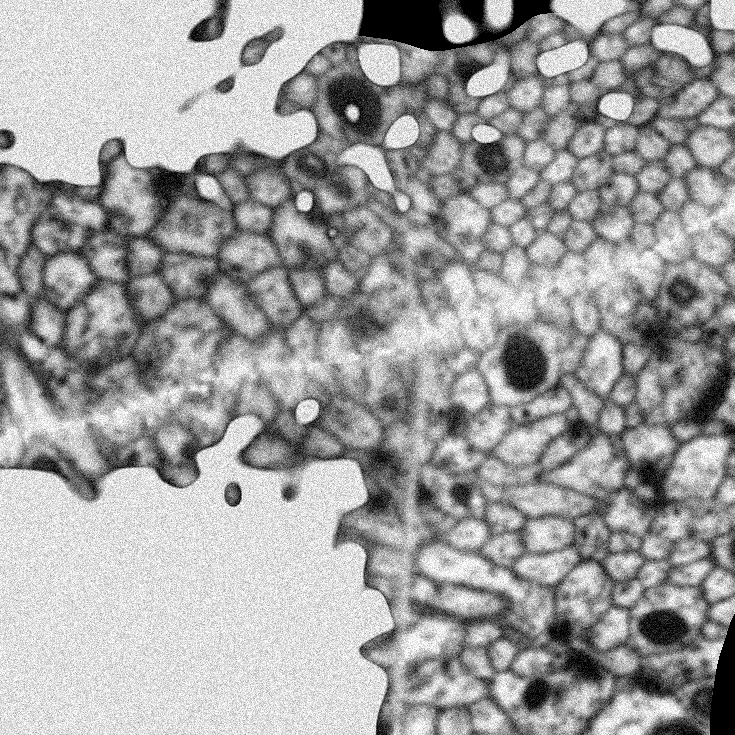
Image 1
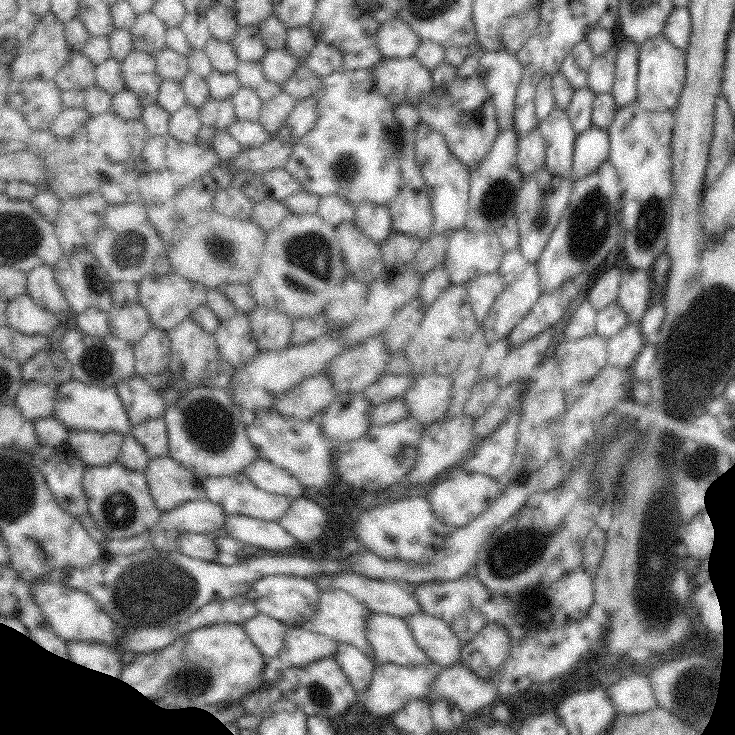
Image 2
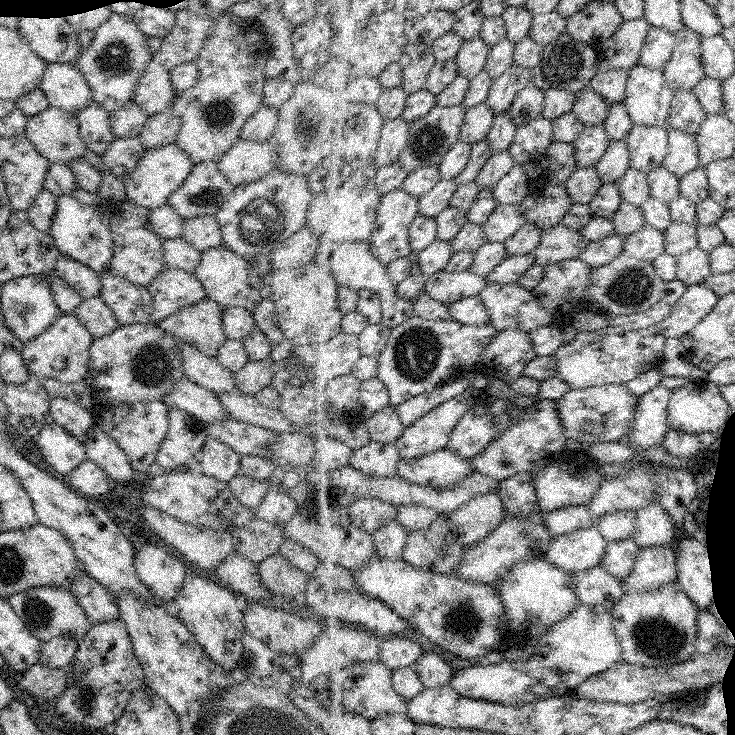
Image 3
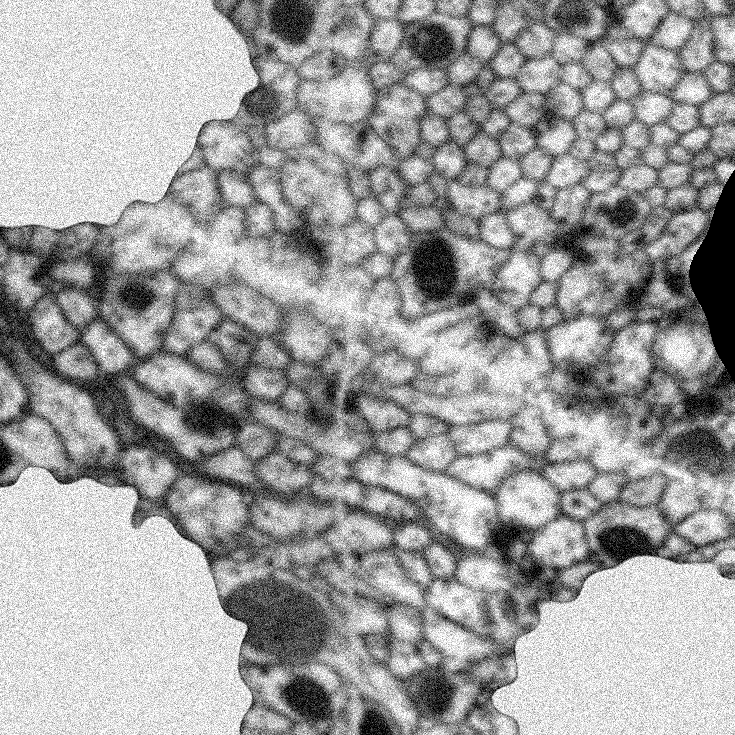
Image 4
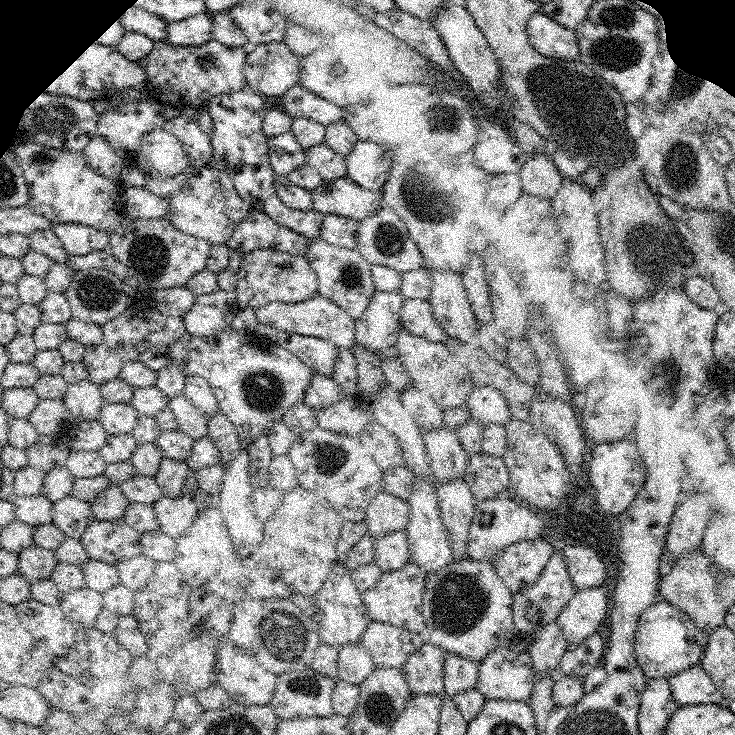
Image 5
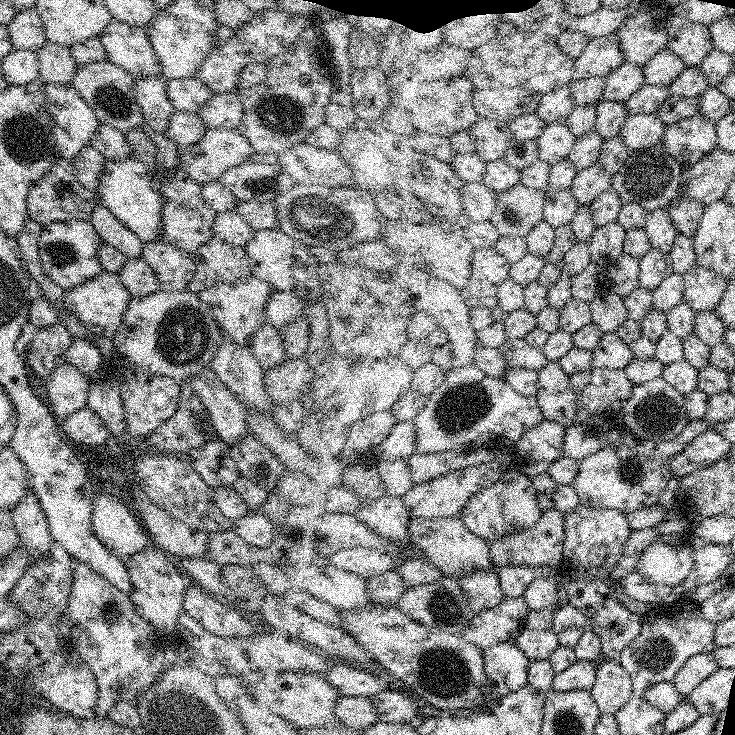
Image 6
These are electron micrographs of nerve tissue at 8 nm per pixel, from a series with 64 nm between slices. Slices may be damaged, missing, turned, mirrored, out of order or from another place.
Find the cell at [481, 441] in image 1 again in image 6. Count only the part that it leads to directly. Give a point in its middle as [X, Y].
[396, 475]

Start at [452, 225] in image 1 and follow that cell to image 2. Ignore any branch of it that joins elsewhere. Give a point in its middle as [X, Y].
[185, 123]

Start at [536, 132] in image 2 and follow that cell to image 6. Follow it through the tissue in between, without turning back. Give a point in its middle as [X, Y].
[485, 590]

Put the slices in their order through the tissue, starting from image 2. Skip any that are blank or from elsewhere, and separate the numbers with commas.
2, 5, 6, 3, 4, 1

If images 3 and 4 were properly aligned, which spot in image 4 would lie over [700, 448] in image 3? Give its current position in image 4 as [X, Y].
[680, 396]

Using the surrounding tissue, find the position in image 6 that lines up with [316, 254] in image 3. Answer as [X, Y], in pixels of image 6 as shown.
[392, 270]

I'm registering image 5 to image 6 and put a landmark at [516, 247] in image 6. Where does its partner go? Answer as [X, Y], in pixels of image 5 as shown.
[140, 516]

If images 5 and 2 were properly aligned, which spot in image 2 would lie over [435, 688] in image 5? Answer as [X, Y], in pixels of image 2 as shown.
[131, 419]

